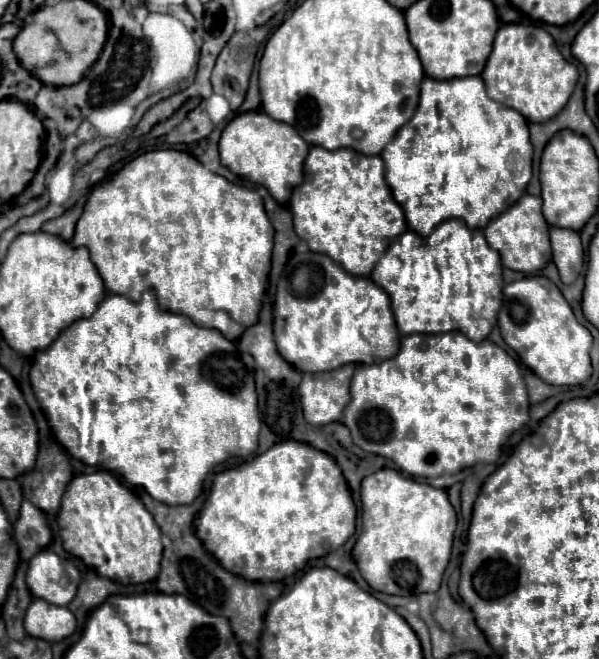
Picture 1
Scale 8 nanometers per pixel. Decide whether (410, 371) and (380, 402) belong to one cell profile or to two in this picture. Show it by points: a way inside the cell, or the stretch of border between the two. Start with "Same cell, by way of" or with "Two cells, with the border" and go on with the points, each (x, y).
Same cell, by way of (404, 385), (383, 393)

